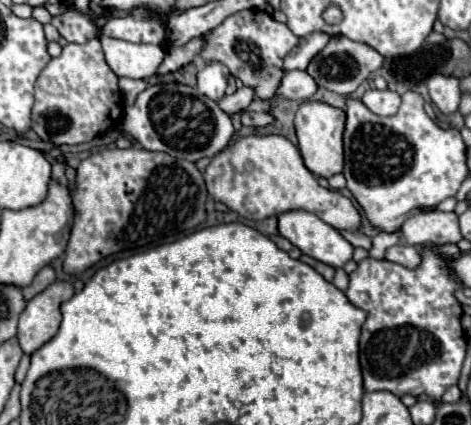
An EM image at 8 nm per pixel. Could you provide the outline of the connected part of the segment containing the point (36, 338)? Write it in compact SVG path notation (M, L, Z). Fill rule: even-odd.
M55 281L43 293L35 295L19 317L17 339L23 353L31 355L55 337L61 325L61 303L73 297L75 289L67 281Z

